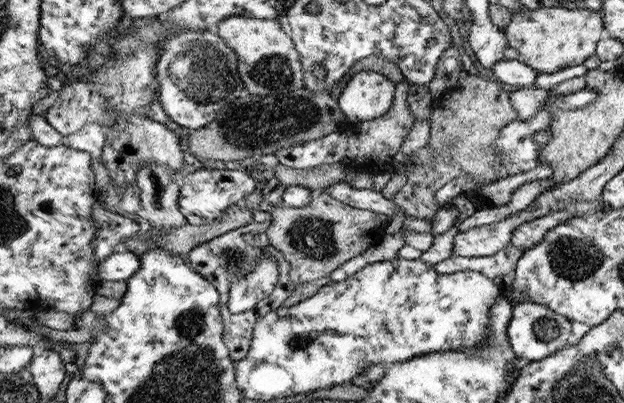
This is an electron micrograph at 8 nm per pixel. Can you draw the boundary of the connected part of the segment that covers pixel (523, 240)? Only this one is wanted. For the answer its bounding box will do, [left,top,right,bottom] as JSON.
[511,202,601,248]

